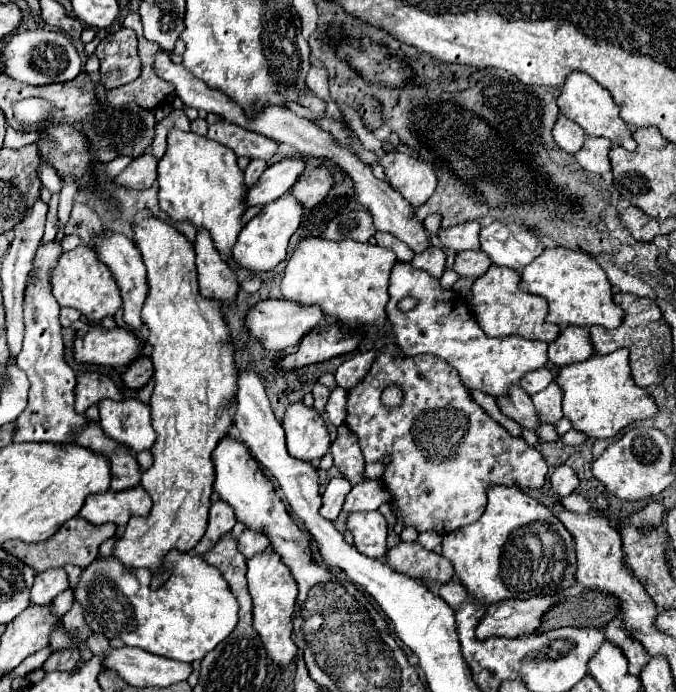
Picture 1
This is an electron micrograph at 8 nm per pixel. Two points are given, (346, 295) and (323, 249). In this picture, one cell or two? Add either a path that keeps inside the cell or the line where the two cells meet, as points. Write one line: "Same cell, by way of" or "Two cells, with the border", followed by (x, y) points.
Same cell, by way of (339, 290), (332, 259)

